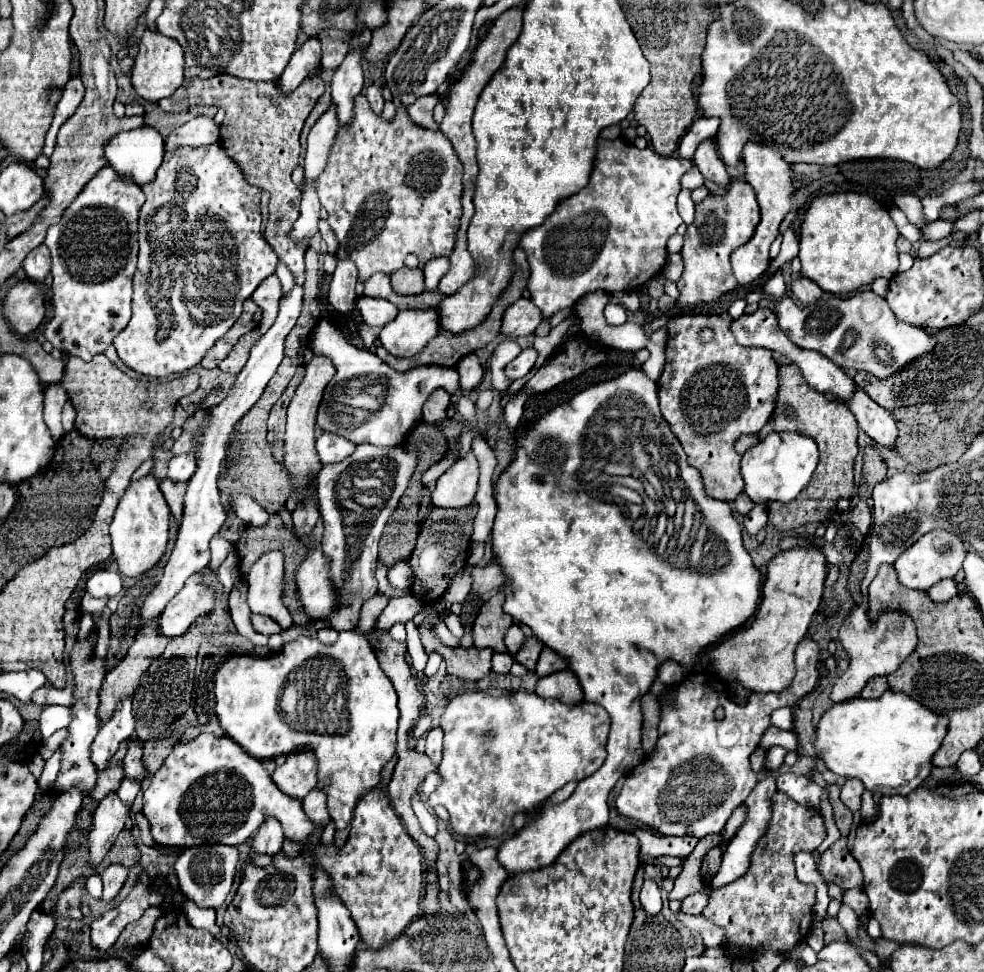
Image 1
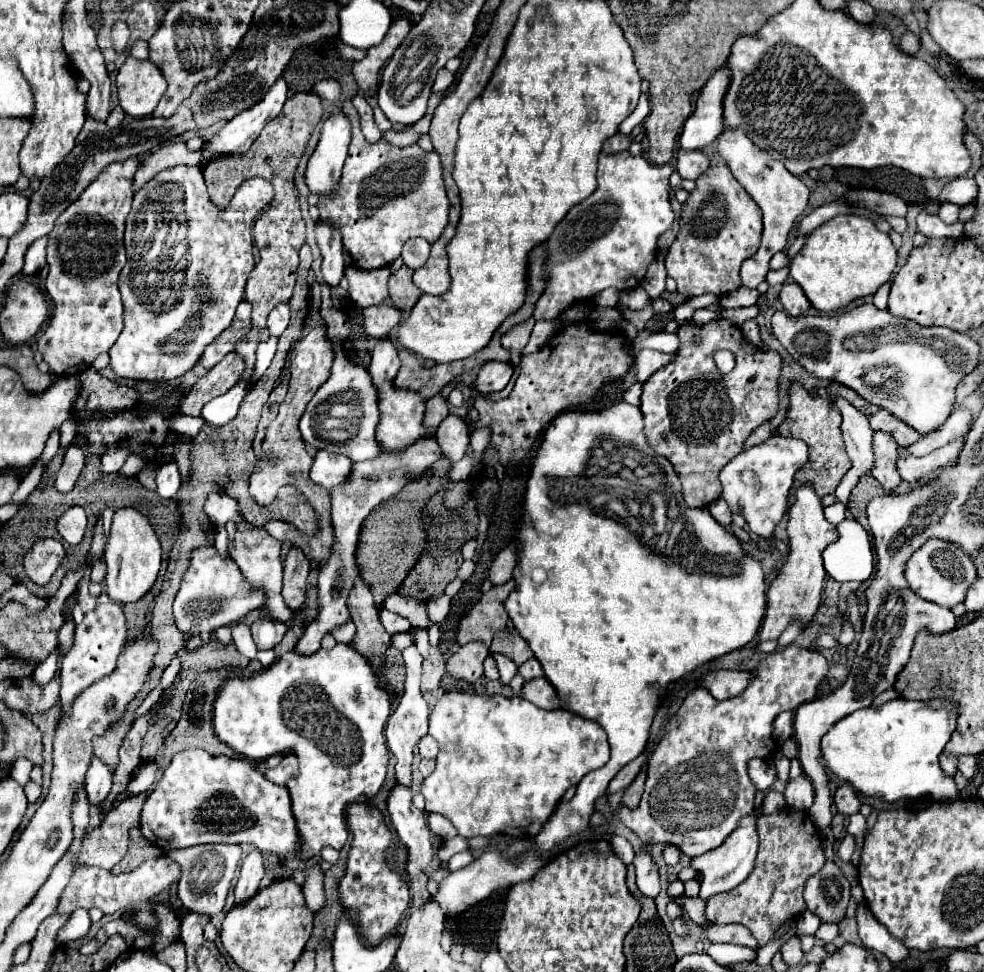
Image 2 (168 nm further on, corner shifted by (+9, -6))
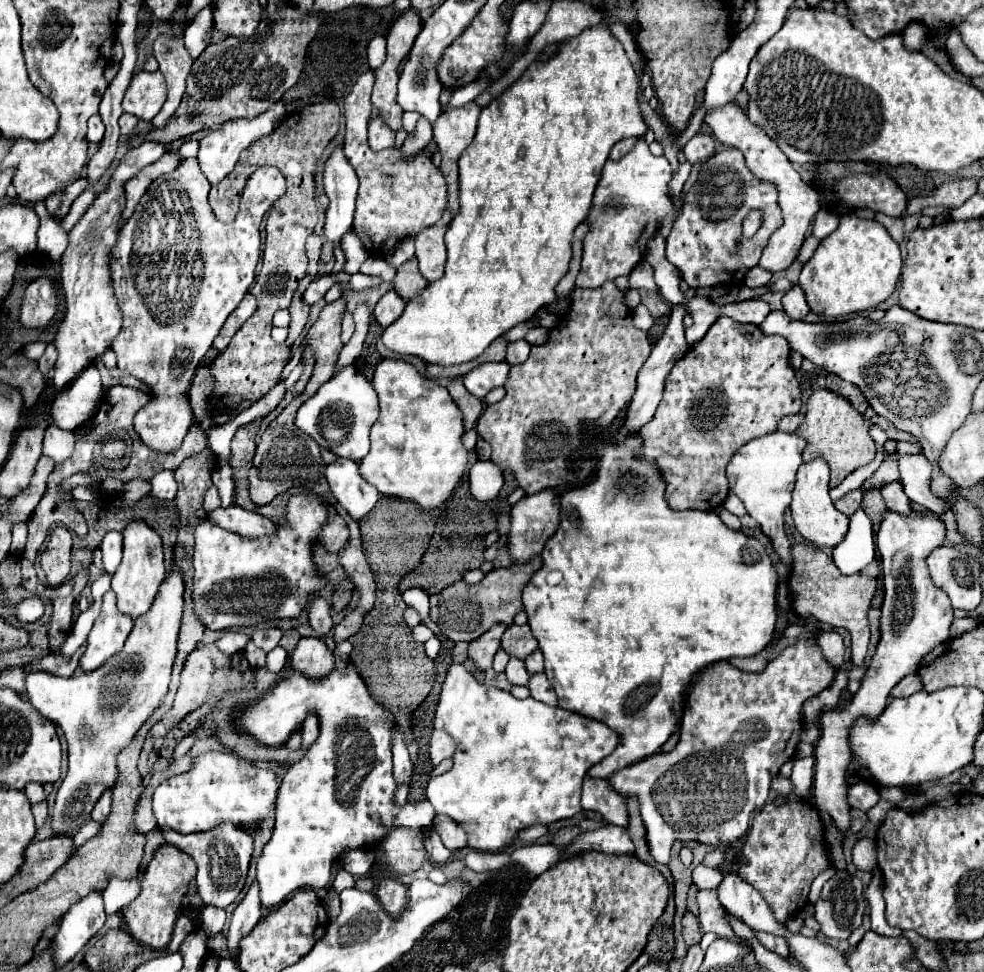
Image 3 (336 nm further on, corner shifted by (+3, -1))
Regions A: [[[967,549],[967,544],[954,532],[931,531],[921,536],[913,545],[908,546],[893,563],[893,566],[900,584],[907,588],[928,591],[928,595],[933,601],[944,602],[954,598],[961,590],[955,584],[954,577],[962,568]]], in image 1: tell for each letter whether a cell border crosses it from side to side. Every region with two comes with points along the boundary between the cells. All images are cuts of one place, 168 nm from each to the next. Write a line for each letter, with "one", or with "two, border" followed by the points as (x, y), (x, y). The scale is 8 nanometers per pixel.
A: two, border (953, 579), (942, 578), (933, 583), (928, 590)

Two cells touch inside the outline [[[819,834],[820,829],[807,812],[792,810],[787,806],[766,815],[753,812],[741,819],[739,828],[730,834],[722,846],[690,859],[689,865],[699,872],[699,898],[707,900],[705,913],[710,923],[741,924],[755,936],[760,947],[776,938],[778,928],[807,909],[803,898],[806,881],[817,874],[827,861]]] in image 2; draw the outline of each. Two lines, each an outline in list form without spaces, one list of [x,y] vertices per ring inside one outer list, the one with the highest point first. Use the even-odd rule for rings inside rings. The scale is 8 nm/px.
[[[786,806],[783,810],[770,814],[759,814],[756,831],[759,844],[752,872],[744,882],[736,886],[736,889],[707,899],[705,913],[710,923],[741,924],[748,928],[761,947],[776,938],[775,932],[778,928],[787,924],[787,921],[799,917],[807,909],[803,898],[806,881],[820,871],[827,859],[820,843],[820,829],[815,826],[815,822],[811,820],[807,812],[799,812]]]
[[[758,812],[750,813],[741,819],[739,828],[736,828],[724,844],[719,848],[710,850],[707,854],[690,859],[689,865],[699,872],[699,882],[701,885],[699,898],[704,900],[716,897],[724,892],[736,889],[753,870],[755,858],[758,853],[759,840],[757,839],[756,822],[759,817]]]

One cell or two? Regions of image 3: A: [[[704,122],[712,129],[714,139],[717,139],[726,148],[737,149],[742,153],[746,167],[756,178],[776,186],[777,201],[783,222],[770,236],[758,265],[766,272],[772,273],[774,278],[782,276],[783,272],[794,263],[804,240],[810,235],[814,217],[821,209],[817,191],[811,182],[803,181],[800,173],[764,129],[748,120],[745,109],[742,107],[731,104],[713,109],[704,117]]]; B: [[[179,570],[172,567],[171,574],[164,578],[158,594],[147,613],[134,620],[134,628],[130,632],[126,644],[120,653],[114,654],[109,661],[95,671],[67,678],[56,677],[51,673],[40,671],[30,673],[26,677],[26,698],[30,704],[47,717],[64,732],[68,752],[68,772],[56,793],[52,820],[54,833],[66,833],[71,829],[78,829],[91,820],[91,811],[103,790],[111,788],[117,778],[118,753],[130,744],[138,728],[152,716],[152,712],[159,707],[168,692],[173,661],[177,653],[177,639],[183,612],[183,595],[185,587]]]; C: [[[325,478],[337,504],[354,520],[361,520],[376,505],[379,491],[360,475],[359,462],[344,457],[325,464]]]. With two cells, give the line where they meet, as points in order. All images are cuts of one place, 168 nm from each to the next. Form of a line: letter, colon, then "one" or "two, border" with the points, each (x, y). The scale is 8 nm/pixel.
A: one
B: one
C: one

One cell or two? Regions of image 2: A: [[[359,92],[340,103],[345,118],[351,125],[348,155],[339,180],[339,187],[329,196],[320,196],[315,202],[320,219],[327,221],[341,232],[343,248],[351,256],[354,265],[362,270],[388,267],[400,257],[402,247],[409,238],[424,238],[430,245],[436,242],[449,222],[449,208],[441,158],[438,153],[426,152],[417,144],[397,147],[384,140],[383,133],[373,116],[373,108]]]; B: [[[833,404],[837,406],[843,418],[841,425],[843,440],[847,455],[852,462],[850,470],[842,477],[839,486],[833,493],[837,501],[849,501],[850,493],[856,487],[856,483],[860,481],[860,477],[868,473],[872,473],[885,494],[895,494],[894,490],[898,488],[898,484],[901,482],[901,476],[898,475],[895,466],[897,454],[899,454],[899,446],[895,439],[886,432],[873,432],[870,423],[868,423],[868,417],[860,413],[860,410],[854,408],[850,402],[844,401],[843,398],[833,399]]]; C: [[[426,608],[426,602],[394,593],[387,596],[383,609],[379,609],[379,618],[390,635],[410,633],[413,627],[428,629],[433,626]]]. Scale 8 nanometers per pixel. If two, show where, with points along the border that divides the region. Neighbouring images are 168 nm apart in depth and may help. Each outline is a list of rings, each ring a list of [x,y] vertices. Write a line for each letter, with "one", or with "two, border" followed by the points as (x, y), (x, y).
A: two, border (351, 98), (359, 117), (360, 132), (363, 136), (371, 142), (377, 141), (382, 137)
B: two, border (873, 432), (872, 450), (874, 452), (874, 467), (871, 472)
C: two, border (383, 609), (390, 609), (399, 613), (409, 621), (412, 627)

